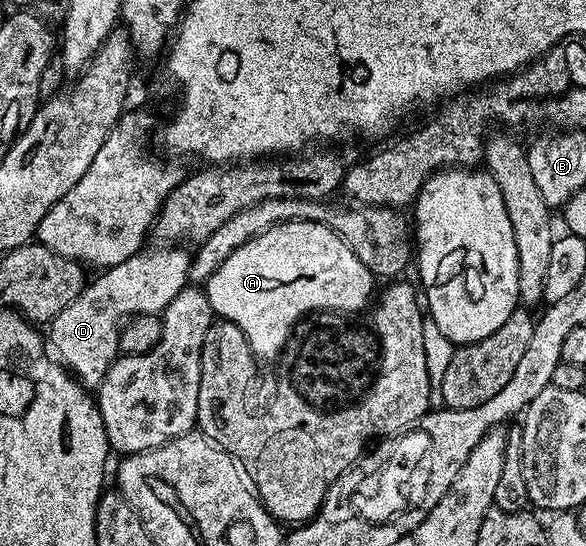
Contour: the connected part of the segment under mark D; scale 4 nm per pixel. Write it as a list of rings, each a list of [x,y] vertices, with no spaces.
[[[159,247],[140,252],[138,255],[125,259],[125,263],[117,263],[109,269],[102,270],[99,278],[92,280],[83,293],[69,307],[65,307],[49,323],[49,349],[64,369],[78,377],[87,387],[98,387],[105,379],[109,367],[116,357],[120,356],[119,334],[121,326],[128,319],[139,316],[140,313],[158,313],[163,310],[182,289],[188,288],[189,269],[191,267],[190,252],[183,247]]]

